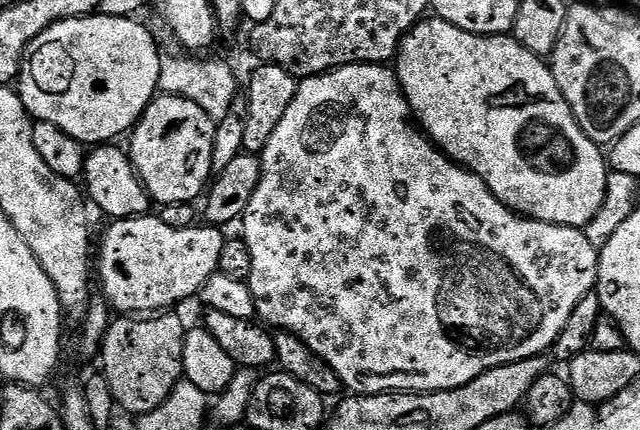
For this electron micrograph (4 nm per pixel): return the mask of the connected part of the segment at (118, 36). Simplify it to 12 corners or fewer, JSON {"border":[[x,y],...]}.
{"border":[[128,16],[56,22],[16,91],[84,146],[125,137],[163,53]]}

